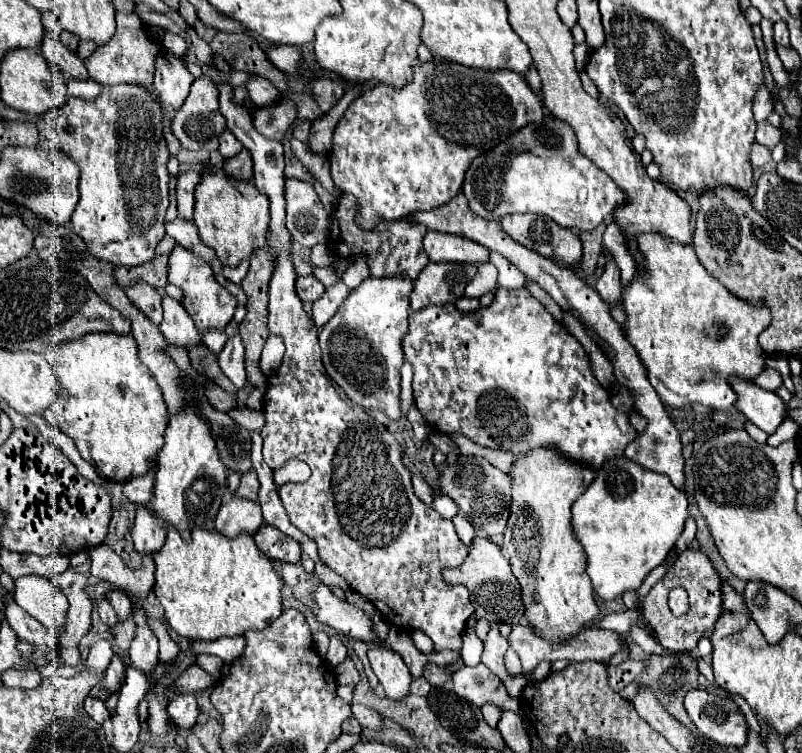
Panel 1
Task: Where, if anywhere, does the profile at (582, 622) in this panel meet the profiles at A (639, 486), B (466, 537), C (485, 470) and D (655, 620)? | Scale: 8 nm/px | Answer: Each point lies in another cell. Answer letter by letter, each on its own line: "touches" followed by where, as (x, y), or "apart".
A: touches (577, 541)
B: apart
C: touches (509, 506)
D: apart

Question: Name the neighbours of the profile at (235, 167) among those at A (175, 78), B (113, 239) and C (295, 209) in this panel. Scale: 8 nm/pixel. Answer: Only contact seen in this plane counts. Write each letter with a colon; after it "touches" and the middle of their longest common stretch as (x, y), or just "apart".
A: apart
B: apart
C: apart

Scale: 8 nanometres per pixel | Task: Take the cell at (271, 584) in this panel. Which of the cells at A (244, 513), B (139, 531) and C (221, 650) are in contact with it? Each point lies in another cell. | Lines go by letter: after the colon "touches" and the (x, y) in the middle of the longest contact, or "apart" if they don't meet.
A: touches (229, 537)
B: touches (163, 543)
C: touches (216, 638)

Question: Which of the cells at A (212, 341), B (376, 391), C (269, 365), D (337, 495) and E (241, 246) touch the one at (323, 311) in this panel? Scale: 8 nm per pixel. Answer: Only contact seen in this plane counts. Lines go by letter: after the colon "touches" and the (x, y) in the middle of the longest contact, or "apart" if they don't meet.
A: apart
B: touches (336, 312)
C: apart
D: touches (314, 323)
E: apart

